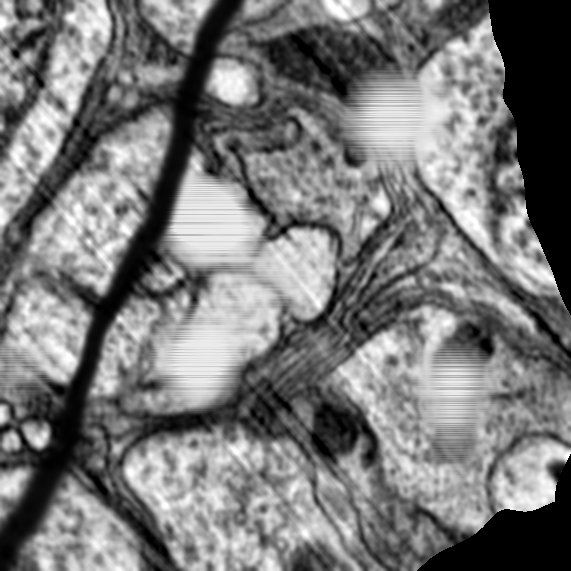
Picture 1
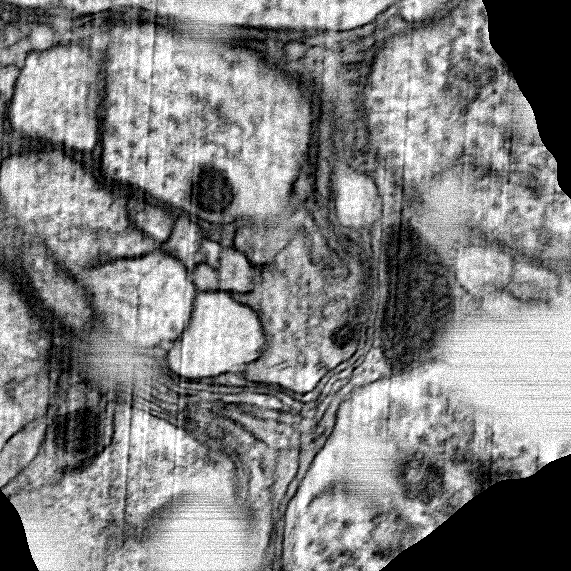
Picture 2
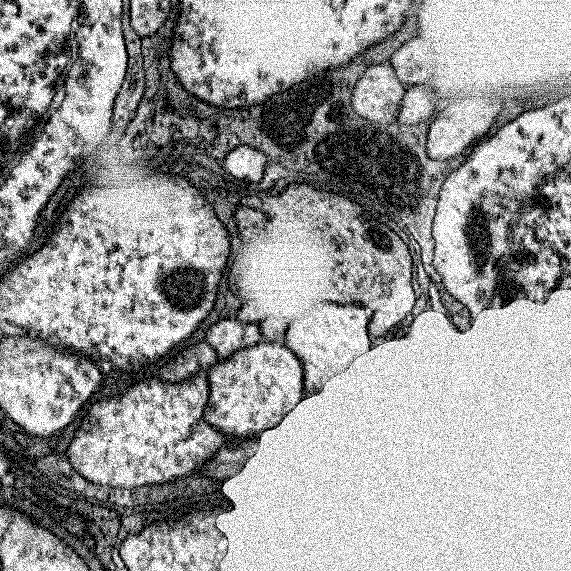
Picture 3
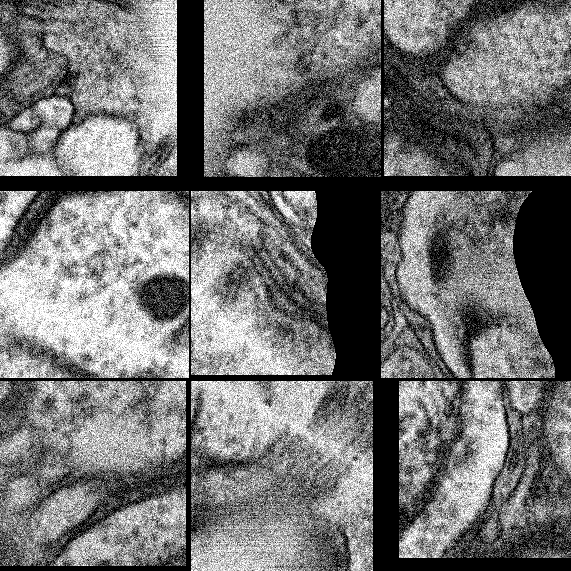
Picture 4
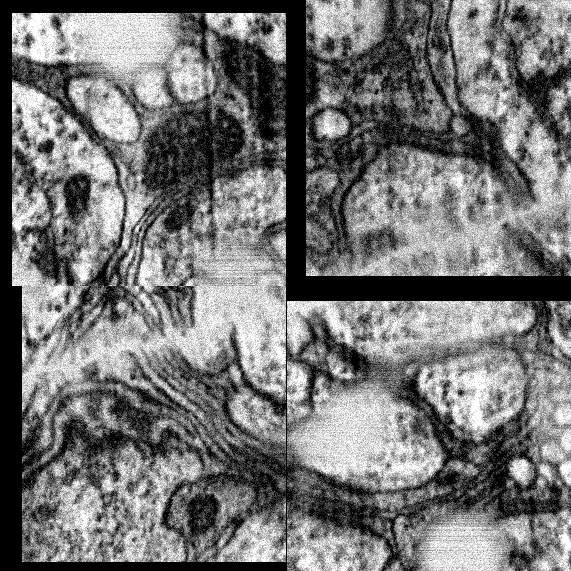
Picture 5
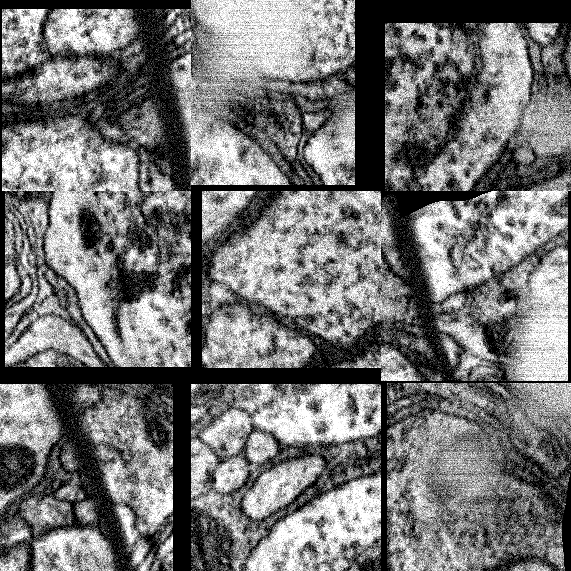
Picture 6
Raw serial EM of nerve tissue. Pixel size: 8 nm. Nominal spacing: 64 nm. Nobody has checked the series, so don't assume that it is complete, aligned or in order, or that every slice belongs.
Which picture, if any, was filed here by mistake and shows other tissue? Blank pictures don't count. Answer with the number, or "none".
none

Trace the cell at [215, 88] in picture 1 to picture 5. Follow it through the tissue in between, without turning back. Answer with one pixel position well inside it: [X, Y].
[331, 124]

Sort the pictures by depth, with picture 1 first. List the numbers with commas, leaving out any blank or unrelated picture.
1, 2, 6, 4, 3, 5

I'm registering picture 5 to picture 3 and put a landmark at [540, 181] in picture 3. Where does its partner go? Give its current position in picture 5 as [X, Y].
[18, 156]

